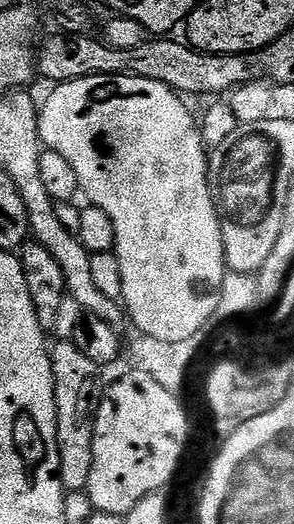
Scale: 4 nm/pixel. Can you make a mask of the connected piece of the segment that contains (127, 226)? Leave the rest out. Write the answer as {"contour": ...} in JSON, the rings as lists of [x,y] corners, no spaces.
{"contour":[[[90,75],[84,79],[74,79],[71,83],[60,83],[54,88],[54,90],[55,92],[53,92],[44,103],[41,103],[41,106],[39,107],[39,141],[46,150],[56,151],[58,155],[65,157],[65,161],[69,161],[69,165],[73,165],[73,173],[77,173],[79,190],[84,196],[87,194],[86,202],[92,207],[96,207],[105,213],[109,213],[109,221],[113,221],[113,233],[115,234],[113,254],[120,263],[121,289],[123,290],[121,303],[125,308],[126,318],[128,320],[132,319],[133,322],[131,323],[135,329],[140,330],[141,333],[147,334],[149,337],[157,338],[158,341],[183,342],[184,339],[193,337],[193,333],[195,333],[197,329],[208,326],[208,324],[211,323],[211,315],[214,316],[216,314],[219,303],[219,291],[222,289],[223,278],[226,277],[229,270],[227,266],[227,248],[223,242],[223,224],[221,222],[221,214],[219,215],[218,209],[215,208],[217,199],[213,194],[212,180],[209,178],[209,155],[203,146],[203,138],[199,132],[199,124],[196,116],[191,116],[190,109],[182,103],[184,100],[180,98],[176,92],[172,91],[170,87],[167,87],[161,81],[153,81],[152,79],[146,79],[145,77],[133,77],[132,75]]]}

